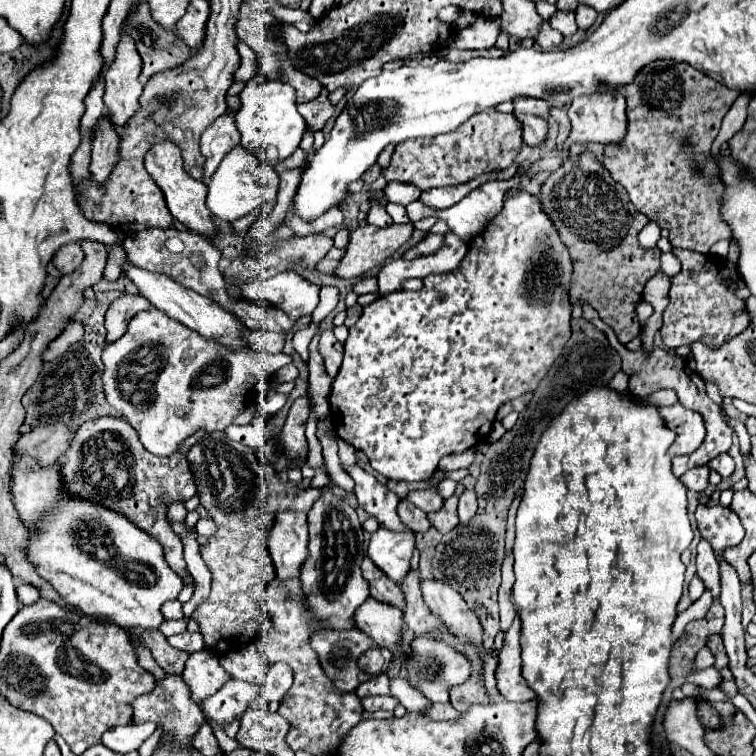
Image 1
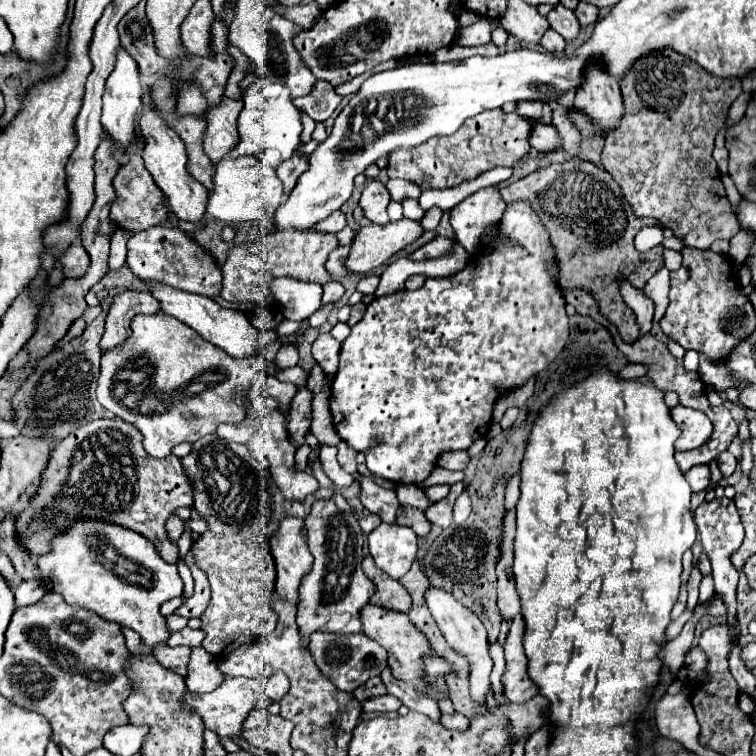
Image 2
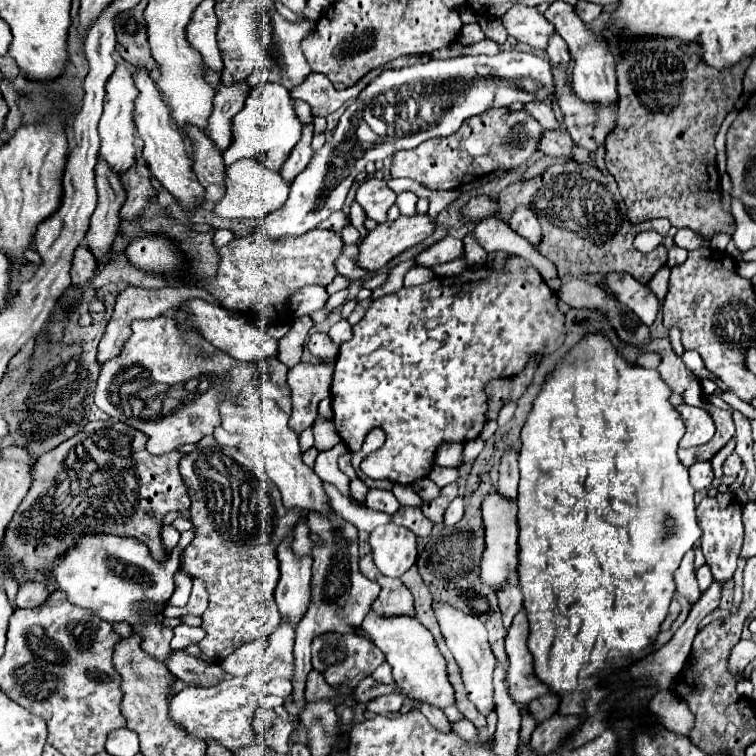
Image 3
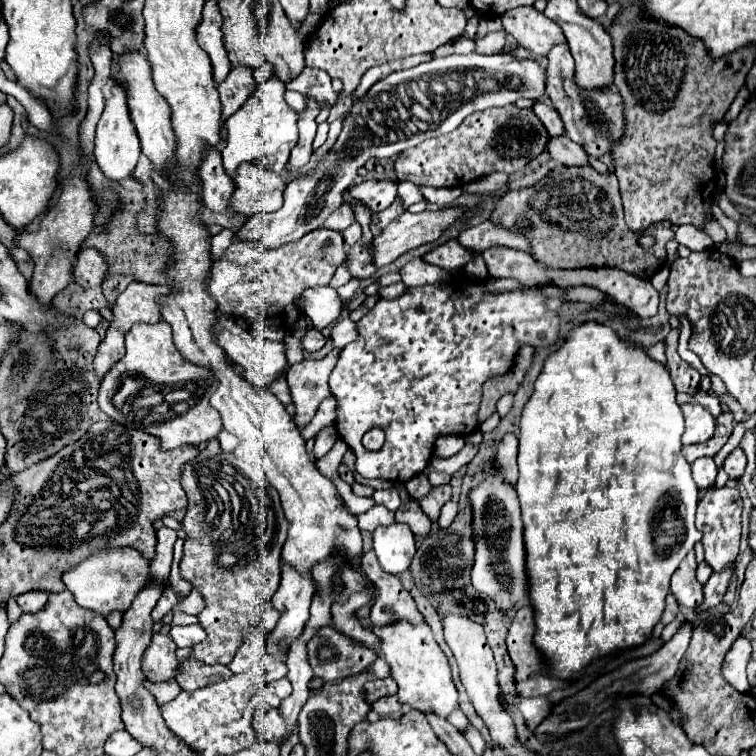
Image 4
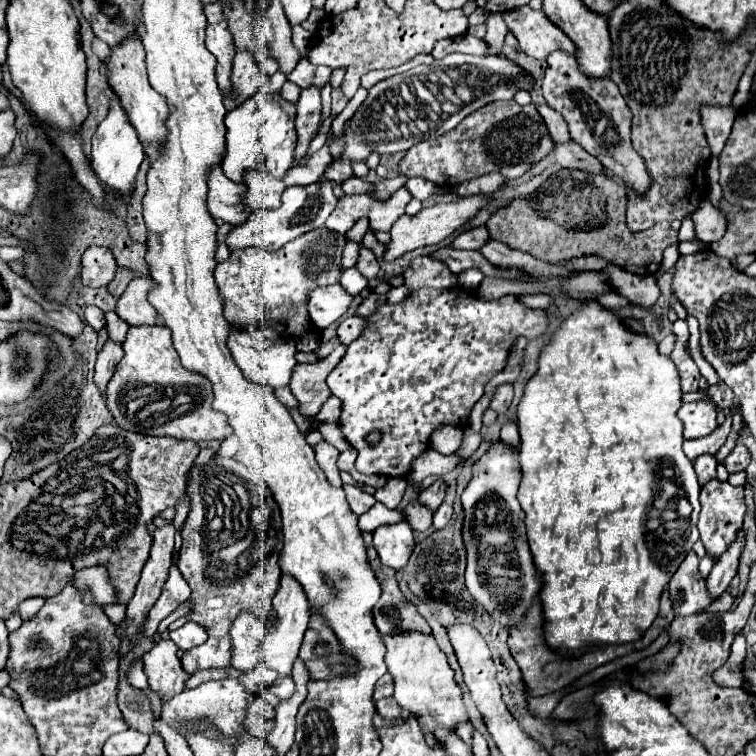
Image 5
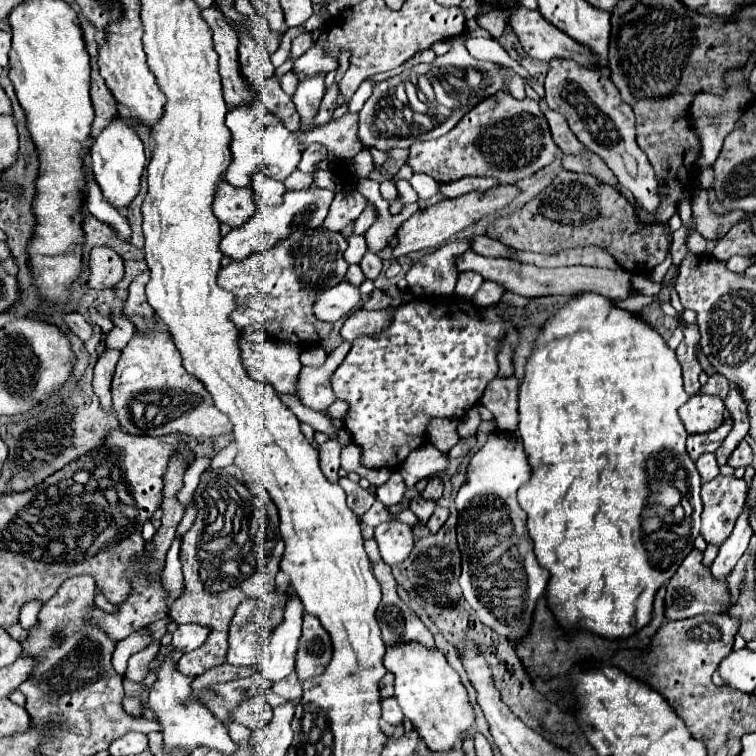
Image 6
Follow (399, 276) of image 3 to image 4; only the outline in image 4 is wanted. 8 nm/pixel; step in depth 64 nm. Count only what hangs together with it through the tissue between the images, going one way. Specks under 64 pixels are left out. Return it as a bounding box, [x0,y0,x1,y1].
[378,282,404,300]

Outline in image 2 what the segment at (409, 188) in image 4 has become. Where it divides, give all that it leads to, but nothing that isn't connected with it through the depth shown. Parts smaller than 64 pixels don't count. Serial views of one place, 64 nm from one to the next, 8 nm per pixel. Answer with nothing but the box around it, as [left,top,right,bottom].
[402,200,426,220]

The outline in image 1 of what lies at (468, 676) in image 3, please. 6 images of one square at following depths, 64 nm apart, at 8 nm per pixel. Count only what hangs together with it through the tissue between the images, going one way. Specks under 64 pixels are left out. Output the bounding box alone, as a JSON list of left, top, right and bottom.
[420,578,482,644]

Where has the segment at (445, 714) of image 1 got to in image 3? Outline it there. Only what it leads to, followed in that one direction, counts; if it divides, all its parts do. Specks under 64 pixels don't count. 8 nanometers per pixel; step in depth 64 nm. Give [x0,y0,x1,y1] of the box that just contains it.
[452,718,478,740]

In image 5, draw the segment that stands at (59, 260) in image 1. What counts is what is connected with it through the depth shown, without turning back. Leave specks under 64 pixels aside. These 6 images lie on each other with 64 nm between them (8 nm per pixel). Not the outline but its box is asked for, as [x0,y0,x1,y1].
[80,246,118,288]

